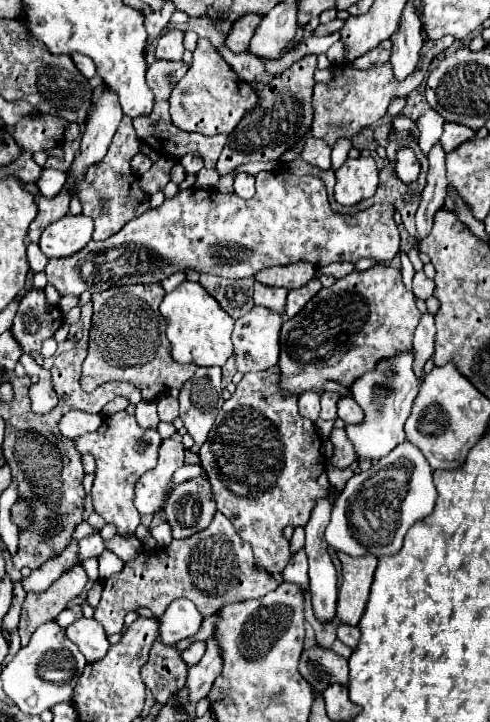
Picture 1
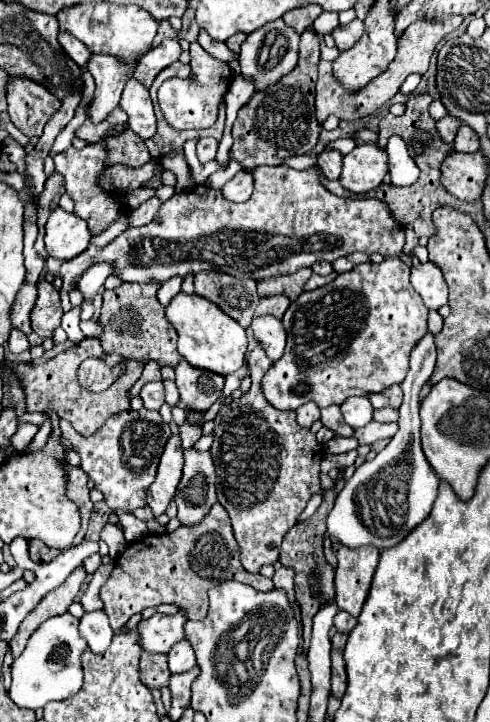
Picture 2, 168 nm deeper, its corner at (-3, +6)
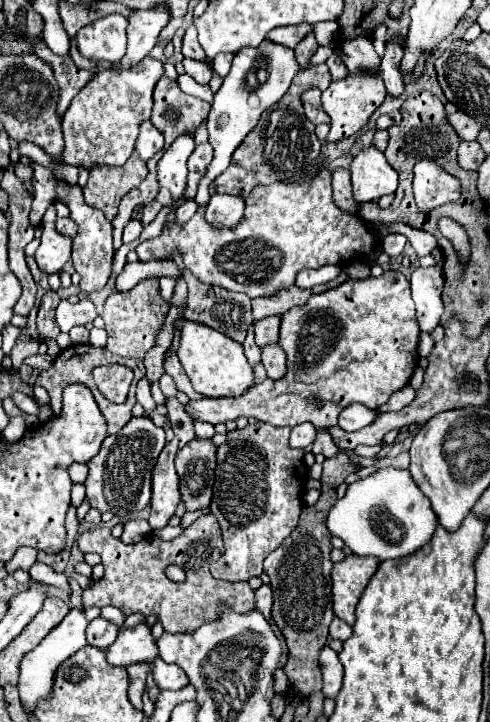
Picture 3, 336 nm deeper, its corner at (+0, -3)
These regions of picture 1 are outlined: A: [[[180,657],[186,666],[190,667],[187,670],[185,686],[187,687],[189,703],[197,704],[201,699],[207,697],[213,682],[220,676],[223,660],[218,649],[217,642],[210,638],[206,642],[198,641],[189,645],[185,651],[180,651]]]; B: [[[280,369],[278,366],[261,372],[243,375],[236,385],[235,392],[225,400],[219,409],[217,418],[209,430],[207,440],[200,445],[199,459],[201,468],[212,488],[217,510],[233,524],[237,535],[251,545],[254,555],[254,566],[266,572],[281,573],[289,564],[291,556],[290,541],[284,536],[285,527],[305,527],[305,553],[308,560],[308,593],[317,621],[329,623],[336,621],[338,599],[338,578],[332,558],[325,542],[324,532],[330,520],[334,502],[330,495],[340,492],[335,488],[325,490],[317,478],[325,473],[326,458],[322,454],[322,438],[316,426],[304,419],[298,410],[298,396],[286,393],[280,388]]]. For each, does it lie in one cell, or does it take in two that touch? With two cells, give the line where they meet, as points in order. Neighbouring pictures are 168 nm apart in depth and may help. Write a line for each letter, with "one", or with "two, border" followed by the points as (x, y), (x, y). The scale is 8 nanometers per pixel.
A: two, border (206, 642), (202, 657), (190, 667)
B: two, border (327, 491), (326, 495), (313, 506), (308, 520), (303, 525)

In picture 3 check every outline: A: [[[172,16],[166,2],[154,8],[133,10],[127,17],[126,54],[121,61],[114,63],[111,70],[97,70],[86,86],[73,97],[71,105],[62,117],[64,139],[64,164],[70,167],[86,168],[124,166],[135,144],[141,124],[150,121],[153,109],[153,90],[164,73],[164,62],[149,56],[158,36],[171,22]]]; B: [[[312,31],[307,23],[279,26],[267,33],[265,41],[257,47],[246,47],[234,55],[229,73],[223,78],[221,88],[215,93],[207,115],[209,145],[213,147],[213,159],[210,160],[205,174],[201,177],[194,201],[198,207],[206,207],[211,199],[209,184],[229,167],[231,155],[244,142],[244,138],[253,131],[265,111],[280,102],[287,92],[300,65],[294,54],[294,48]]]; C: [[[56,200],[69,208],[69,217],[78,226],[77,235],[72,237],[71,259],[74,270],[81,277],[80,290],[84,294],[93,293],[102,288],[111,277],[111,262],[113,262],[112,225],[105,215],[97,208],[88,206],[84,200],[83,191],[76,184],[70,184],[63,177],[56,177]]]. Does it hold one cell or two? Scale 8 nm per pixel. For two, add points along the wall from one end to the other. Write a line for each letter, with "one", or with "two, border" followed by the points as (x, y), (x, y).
A: two, border (148, 55), (130, 67), (122, 70), (113, 70)
B: two, border (265, 41), (281, 43), (293, 49)
C: one

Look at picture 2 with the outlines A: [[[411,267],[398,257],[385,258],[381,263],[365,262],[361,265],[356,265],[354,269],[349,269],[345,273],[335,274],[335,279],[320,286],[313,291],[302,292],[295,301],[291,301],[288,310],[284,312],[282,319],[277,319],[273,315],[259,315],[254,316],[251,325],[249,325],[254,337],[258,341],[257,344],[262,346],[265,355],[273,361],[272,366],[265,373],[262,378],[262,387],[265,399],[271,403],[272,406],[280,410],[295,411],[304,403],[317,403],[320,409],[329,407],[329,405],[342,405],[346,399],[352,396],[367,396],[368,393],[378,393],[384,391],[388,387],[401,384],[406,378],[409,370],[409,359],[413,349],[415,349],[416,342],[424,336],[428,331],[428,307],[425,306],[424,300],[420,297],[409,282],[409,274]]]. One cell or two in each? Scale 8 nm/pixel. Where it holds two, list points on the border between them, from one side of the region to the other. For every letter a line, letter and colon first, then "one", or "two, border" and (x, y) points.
A: two, border (281, 320), (286, 334), (286, 341), (279, 359), (273, 362)

